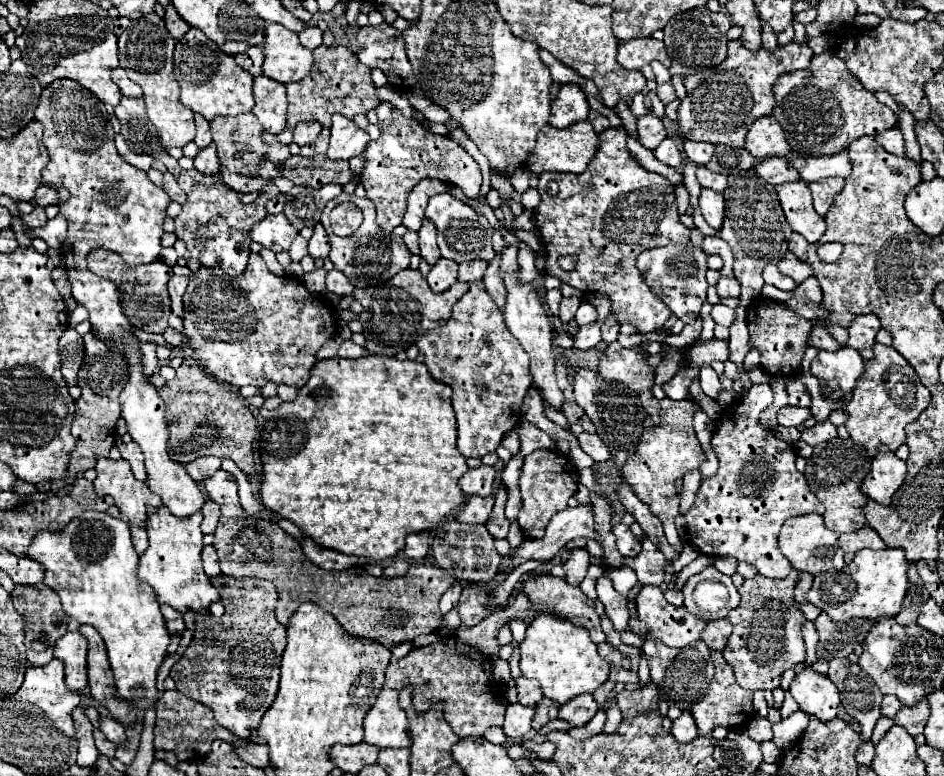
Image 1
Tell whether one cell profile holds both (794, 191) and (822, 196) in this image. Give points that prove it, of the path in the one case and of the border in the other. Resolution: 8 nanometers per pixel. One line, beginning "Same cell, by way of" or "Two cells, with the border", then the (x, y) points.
Two cells, with the border (809, 185), (809, 190), (812, 194), (812, 201), (815, 207), (815, 212), (818, 212), (819, 216), (824, 217)

